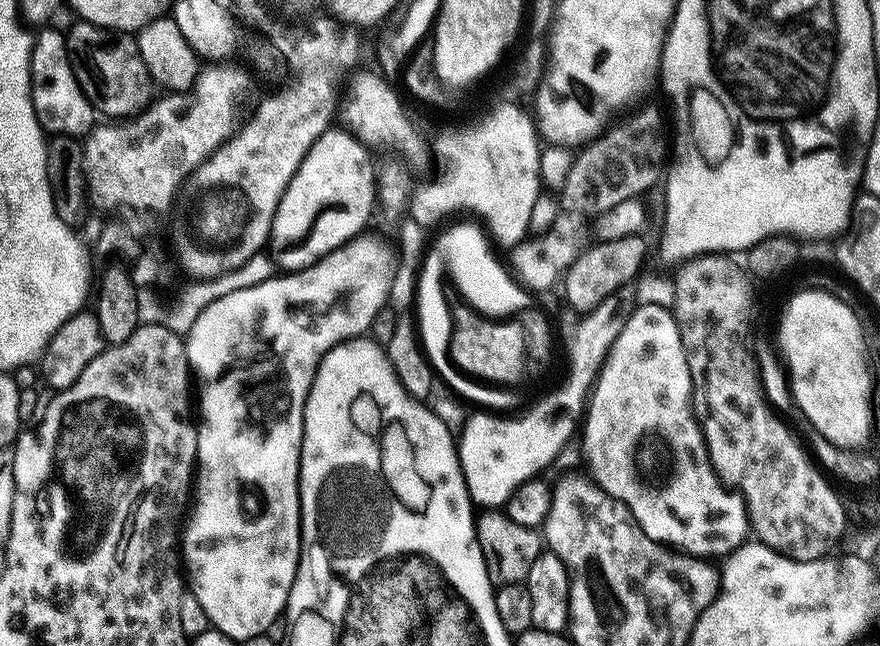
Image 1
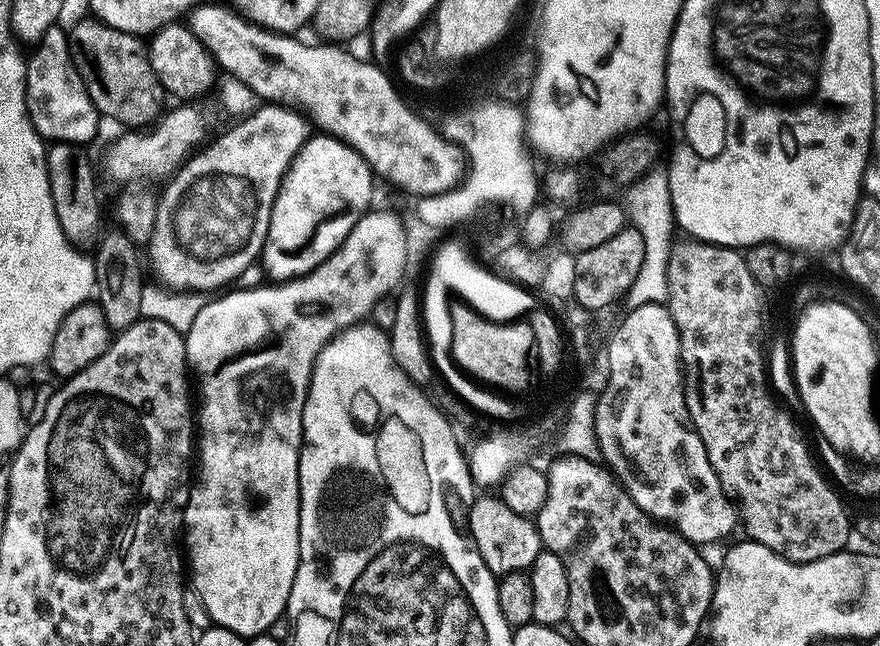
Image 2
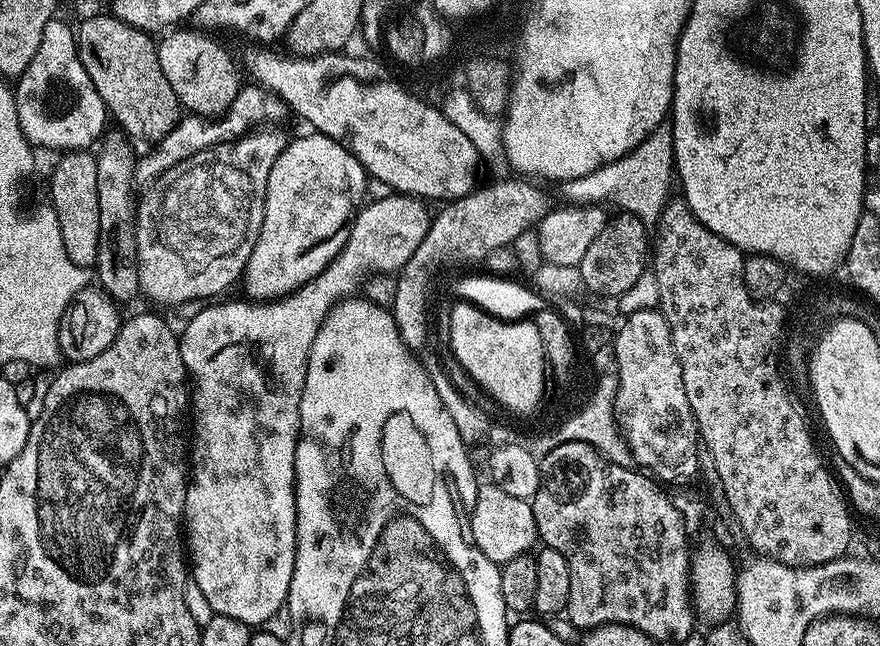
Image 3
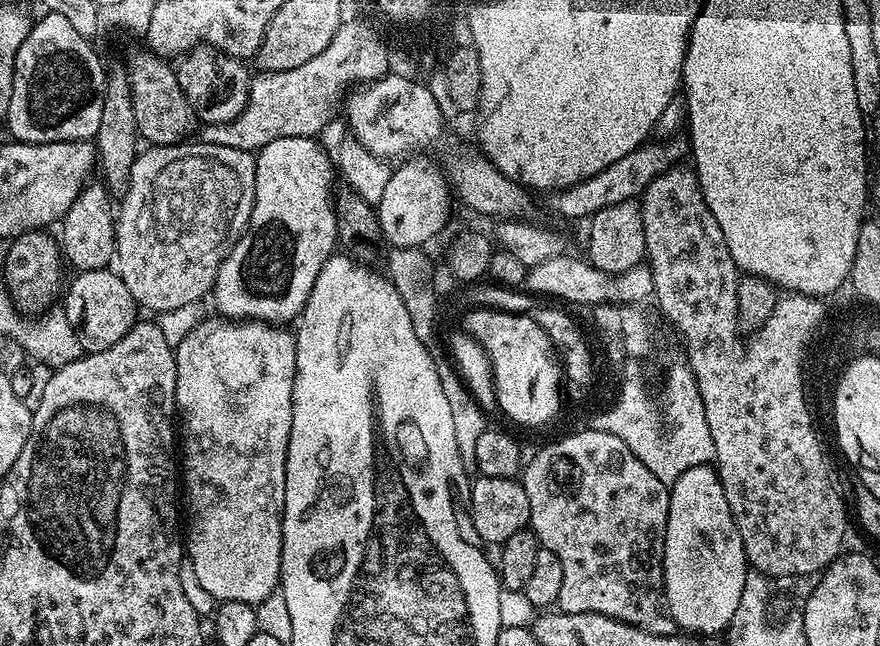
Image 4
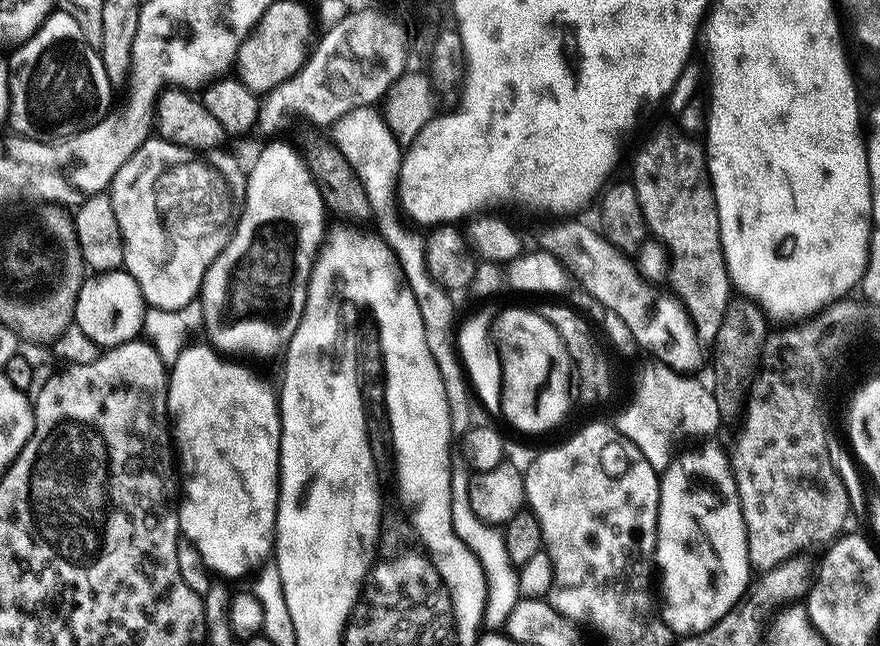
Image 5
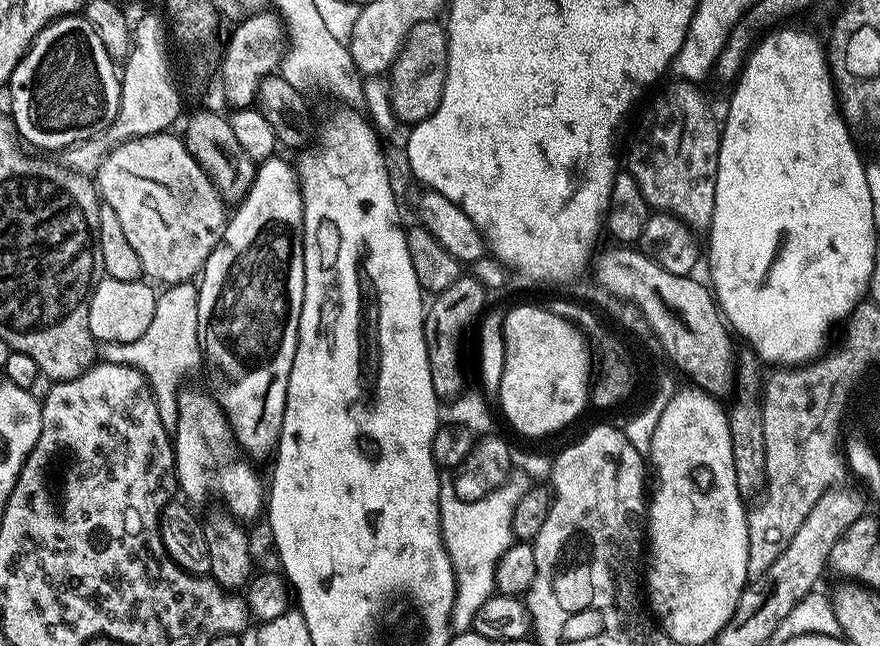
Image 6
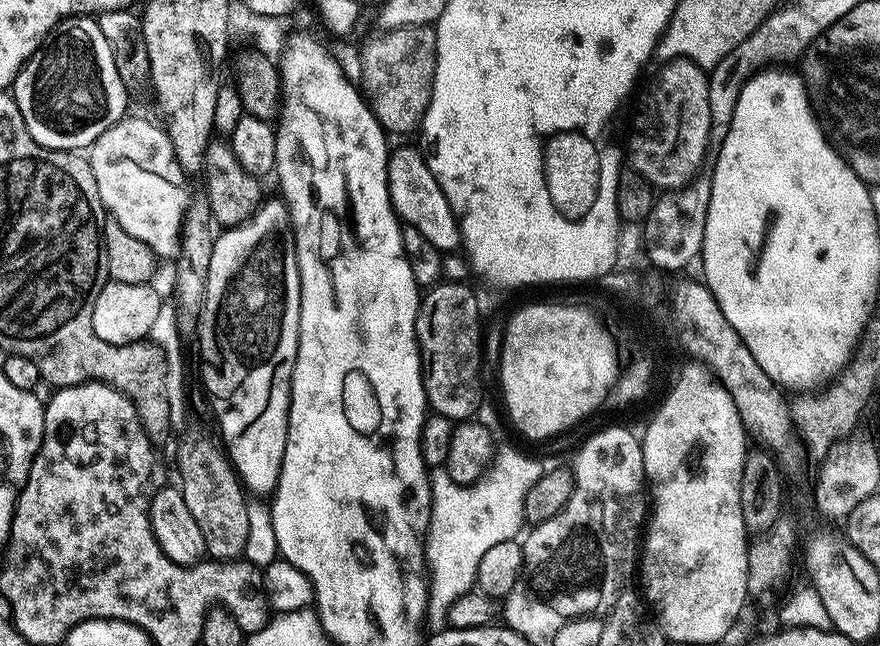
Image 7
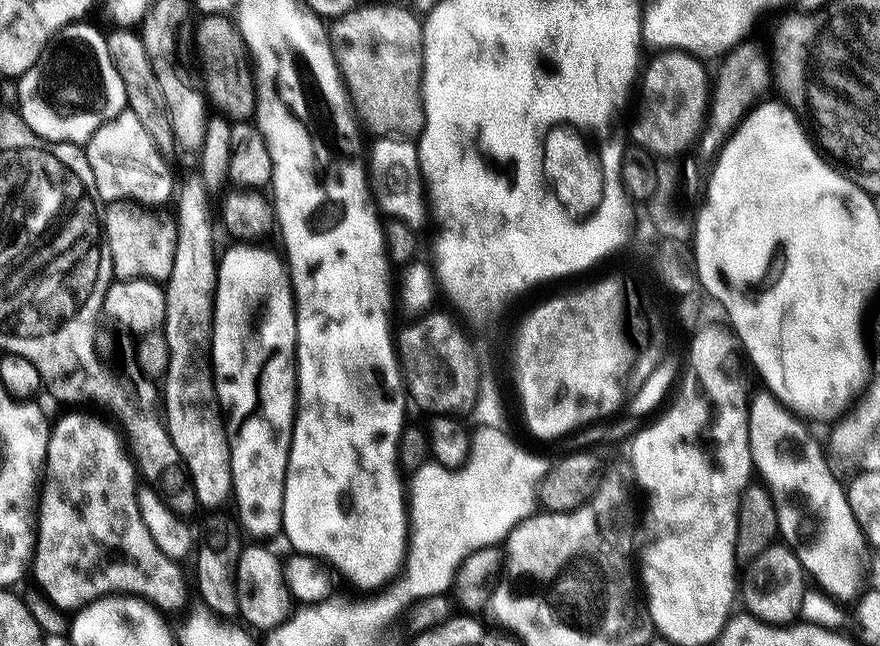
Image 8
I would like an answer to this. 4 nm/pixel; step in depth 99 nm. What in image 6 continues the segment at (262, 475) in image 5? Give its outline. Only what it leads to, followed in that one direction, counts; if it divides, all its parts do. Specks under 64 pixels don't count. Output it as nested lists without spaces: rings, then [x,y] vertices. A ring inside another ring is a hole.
[[[181,387],[177,394],[178,420],[174,433],[174,447],[176,449],[176,482],[181,493],[189,496],[187,499],[204,500],[208,492],[217,496],[234,515],[235,519],[252,520],[256,515],[261,515],[266,504],[266,484],[260,481],[258,473],[252,469],[251,459],[243,460],[242,449],[236,442],[236,435],[232,432],[232,423],[228,421],[228,415],[224,413],[215,395],[211,391],[199,392],[196,388]]]

